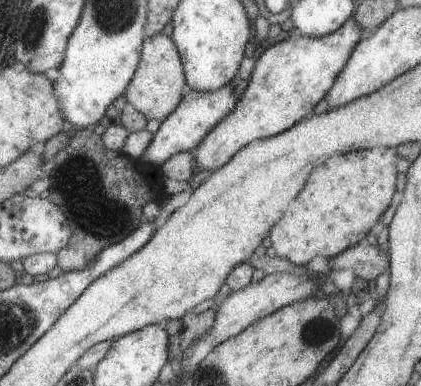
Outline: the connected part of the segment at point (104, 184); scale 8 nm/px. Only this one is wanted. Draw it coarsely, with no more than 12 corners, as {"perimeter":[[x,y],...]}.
{"perimeter":[[72,129],[47,173],[68,272],[164,196],[160,165]]}

